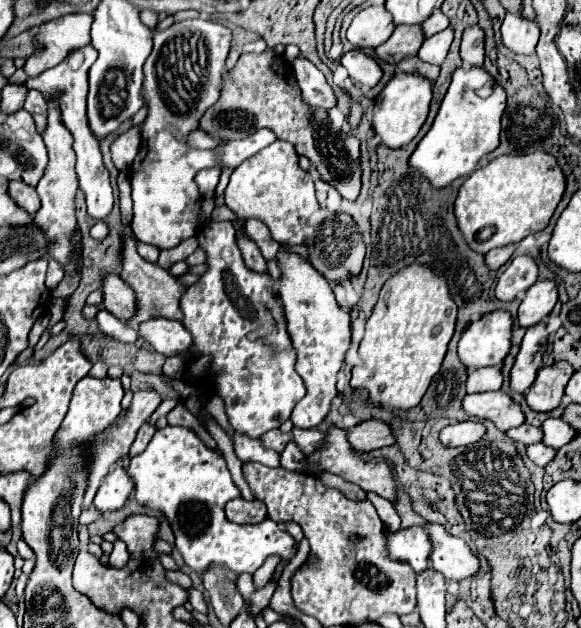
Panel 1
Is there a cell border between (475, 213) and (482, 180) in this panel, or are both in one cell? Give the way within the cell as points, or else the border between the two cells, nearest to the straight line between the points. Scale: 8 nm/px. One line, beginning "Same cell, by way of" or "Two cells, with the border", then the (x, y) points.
Same cell, by way of (485, 198)

